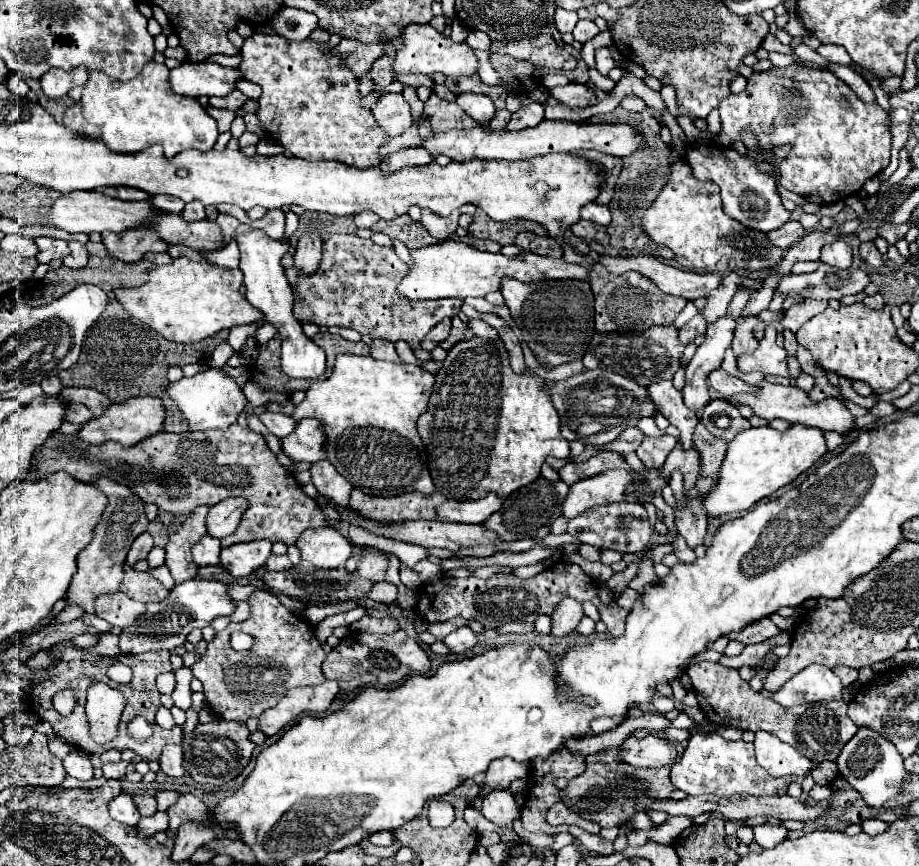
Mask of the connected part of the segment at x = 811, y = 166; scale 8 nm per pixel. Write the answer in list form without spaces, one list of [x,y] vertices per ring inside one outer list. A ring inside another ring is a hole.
[[[796,62],[786,68],[772,68],[768,72],[752,74],[748,78],[746,90],[740,94],[730,94],[720,102],[718,108],[722,118],[722,132],[718,134],[718,142],[730,146],[742,140],[742,132],[752,132],[758,140],[758,156],[778,166],[780,186],[794,194],[800,194],[808,202],[822,206],[842,202],[848,196],[858,194],[866,180],[878,176],[890,164],[892,134],[888,128],[888,112],[878,102],[862,102],[856,92],[846,82],[836,78],[830,70]],[[840,98],[846,98],[850,106],[840,106]],[[784,144],[790,146],[788,156],[776,158],[772,150]]]

